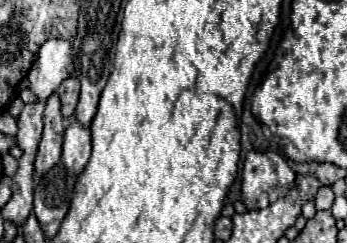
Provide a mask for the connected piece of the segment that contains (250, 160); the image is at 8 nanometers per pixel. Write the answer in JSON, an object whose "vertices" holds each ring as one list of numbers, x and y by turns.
{"vertices":[[249,151,243,165,241,201,247,209,261,209,285,197,295,185,295,173,275,151]]}

